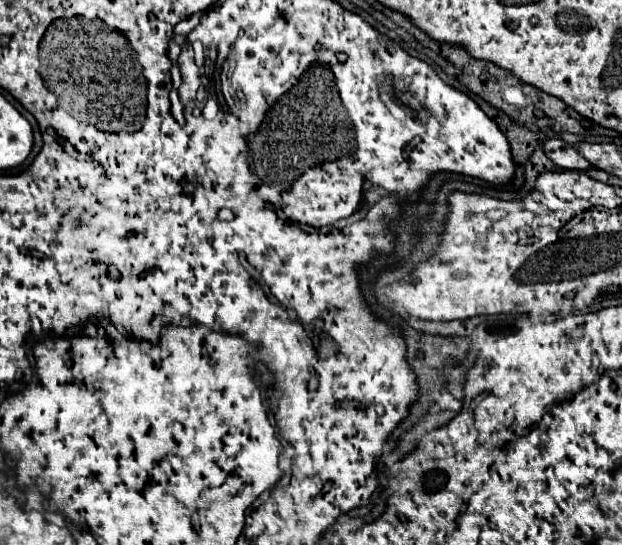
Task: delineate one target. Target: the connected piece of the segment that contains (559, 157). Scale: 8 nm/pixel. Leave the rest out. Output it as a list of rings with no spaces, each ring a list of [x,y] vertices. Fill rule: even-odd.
[[[548,139],[548,141],[542,143],[542,149],[548,155],[548,159],[552,159],[562,169],[580,169],[580,171],[586,171],[586,169],[592,167],[588,163],[588,159],[584,159],[572,145],[564,143],[562,139]]]

